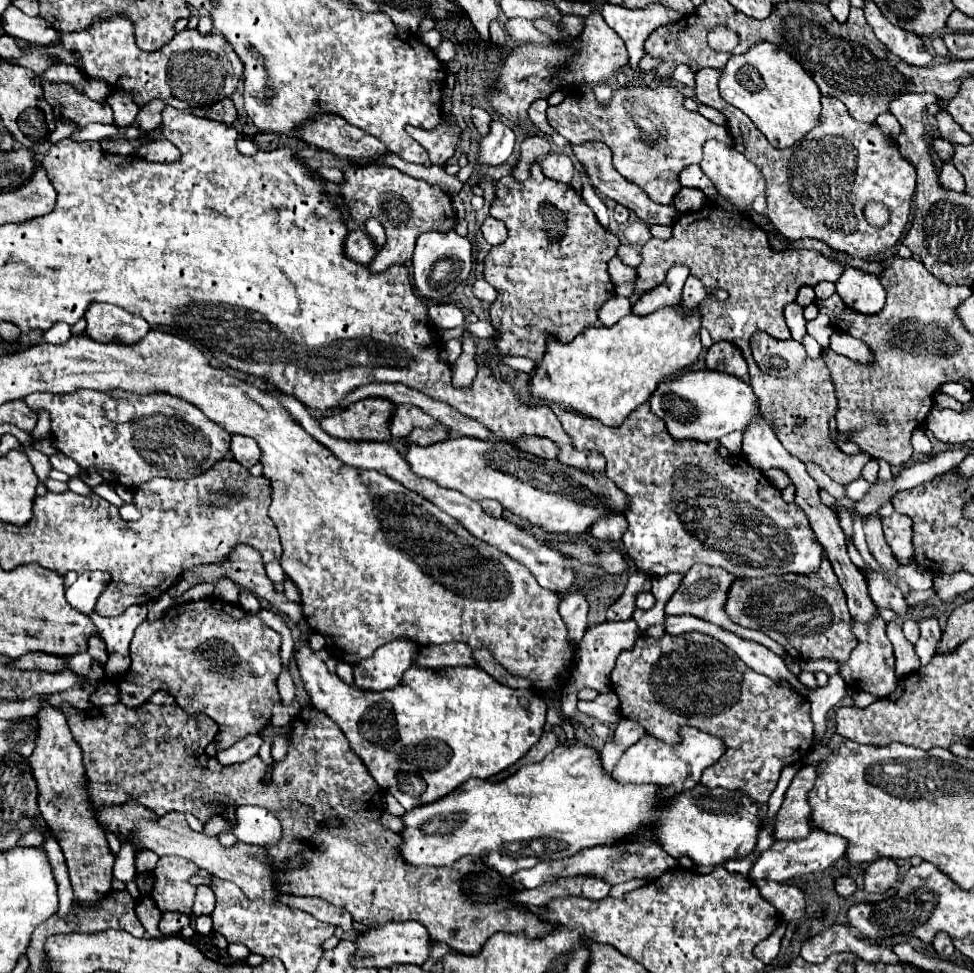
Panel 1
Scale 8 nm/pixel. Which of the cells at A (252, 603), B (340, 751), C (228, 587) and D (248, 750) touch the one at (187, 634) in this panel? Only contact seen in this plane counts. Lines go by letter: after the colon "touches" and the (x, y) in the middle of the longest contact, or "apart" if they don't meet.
A: touches (244, 610)
B: touches (179, 706)
C: touches (223, 600)
D: touches (238, 740)

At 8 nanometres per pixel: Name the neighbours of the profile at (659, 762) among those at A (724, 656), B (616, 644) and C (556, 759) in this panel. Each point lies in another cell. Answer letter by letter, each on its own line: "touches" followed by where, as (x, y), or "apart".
A: touches (681, 740)
B: apart
C: touches (655, 788)

